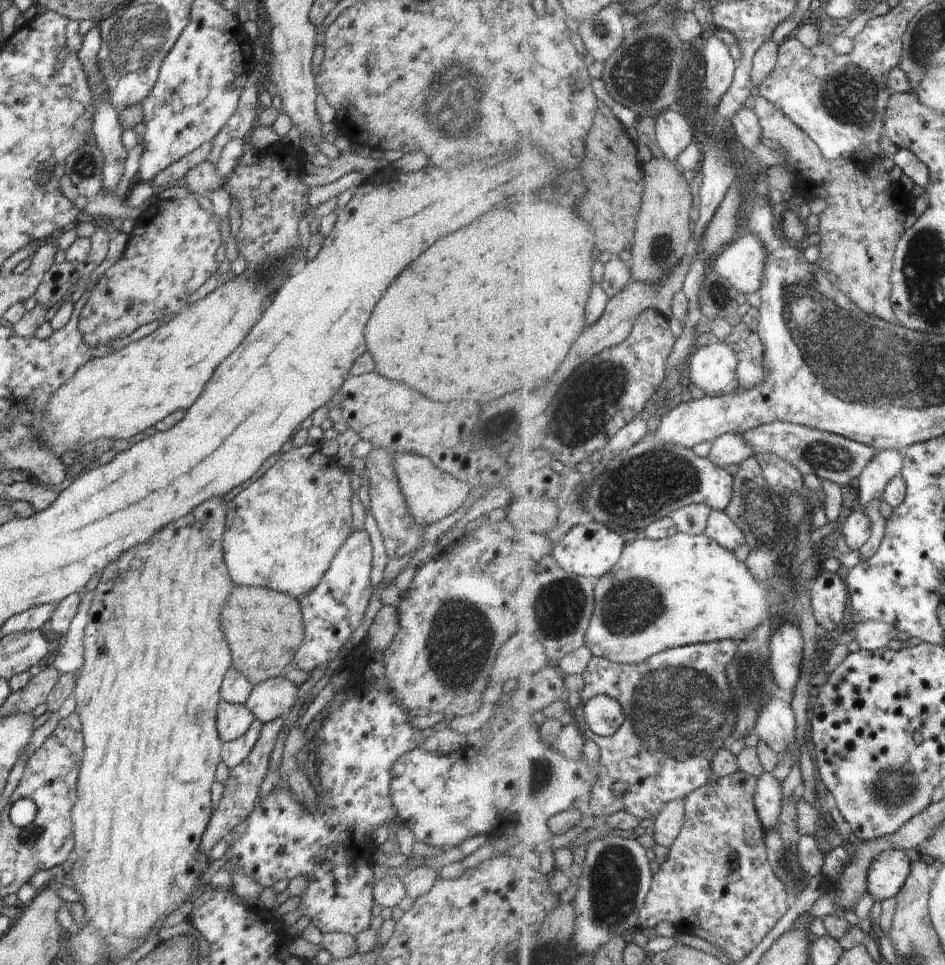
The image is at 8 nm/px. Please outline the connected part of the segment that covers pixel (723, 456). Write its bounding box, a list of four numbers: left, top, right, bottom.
[708,432,756,468]

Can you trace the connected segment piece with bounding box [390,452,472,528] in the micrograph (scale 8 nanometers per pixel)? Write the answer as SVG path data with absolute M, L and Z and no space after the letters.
M408 452L390 454L394 458L394 472L398 476L400 488L404 493L408 512L416 526L428 527L456 511L460 512L464 507L472 491L472 487L467 482L442 472L428 458L408 454Z

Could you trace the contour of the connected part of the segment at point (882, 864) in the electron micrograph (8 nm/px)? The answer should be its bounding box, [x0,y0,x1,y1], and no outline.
[869,850,913,902]

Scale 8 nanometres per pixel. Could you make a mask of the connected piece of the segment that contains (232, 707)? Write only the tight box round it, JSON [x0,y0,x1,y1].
[216,699,255,742]

